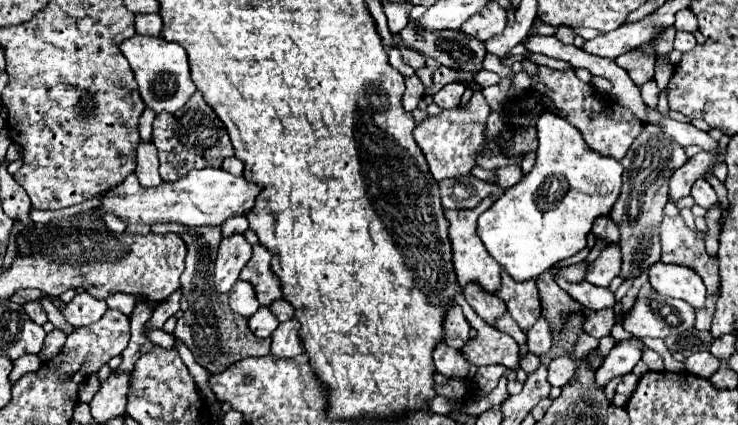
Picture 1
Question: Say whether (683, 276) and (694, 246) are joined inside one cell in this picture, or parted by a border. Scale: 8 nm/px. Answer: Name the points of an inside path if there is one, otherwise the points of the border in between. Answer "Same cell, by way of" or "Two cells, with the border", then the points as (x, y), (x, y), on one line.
Two cells, with the border (660, 261), (666, 264), (672, 263), (688, 266), (688, 268), (692, 268), (702, 277), (708, 295), (705, 308), (696, 309)

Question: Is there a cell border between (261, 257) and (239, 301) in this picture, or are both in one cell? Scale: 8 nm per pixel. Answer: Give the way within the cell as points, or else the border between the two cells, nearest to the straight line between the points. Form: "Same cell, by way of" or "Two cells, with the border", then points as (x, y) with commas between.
Two cells, with the border (240, 278), (242, 280), (250, 281), (252, 283), (252, 286), (254, 286), (255, 290), (255, 295), (258, 297), (261, 307)

